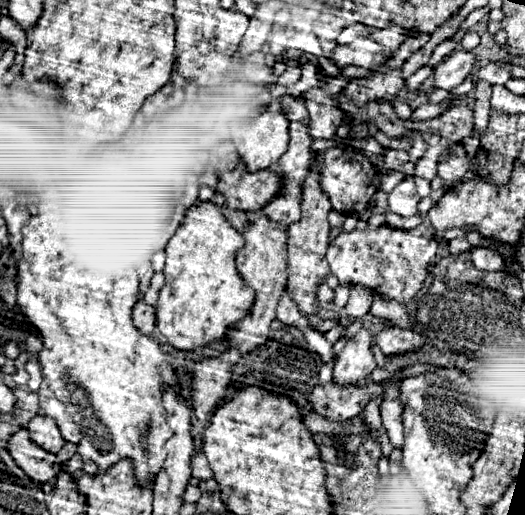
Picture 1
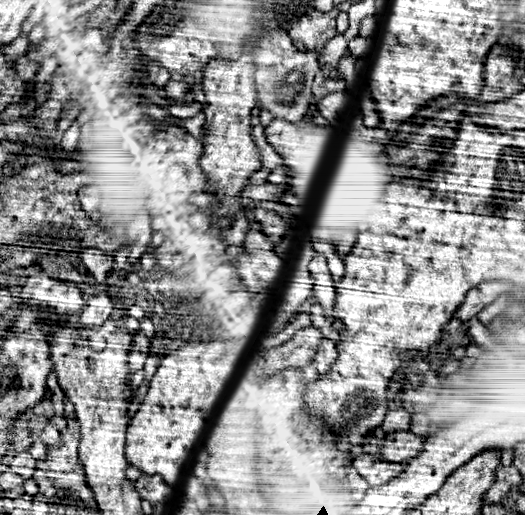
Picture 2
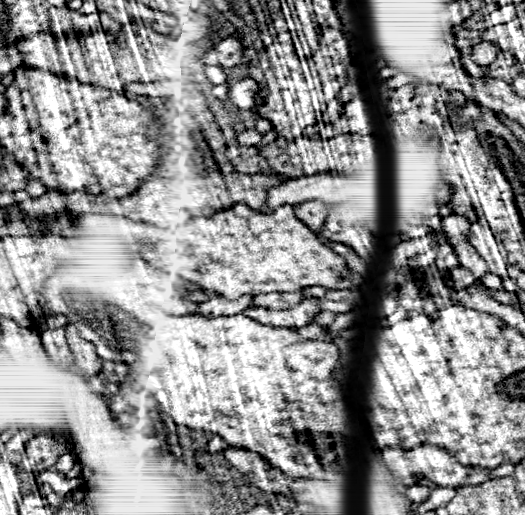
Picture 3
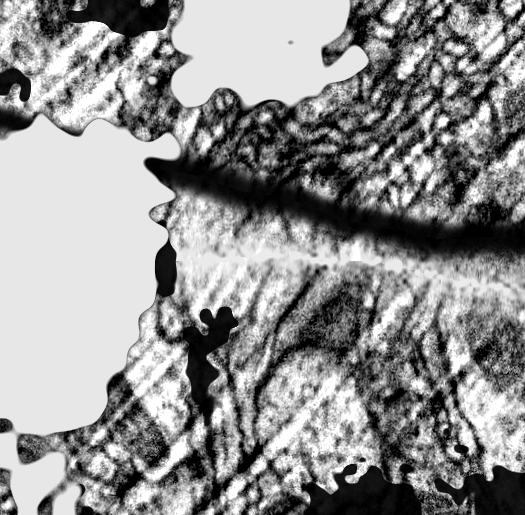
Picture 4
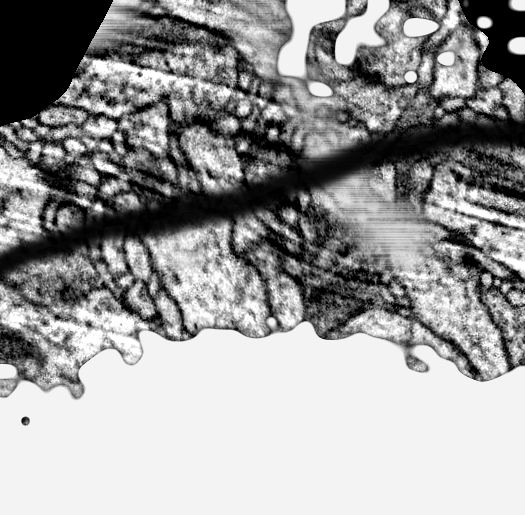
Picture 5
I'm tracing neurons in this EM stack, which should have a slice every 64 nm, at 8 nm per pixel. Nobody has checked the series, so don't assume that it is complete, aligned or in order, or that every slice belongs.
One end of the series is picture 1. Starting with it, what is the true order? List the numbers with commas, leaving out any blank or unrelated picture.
1, 4, 3, 5, 2

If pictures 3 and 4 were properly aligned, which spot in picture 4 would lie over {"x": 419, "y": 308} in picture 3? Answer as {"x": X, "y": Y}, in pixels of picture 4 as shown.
{"x": 134, "y": 89}

